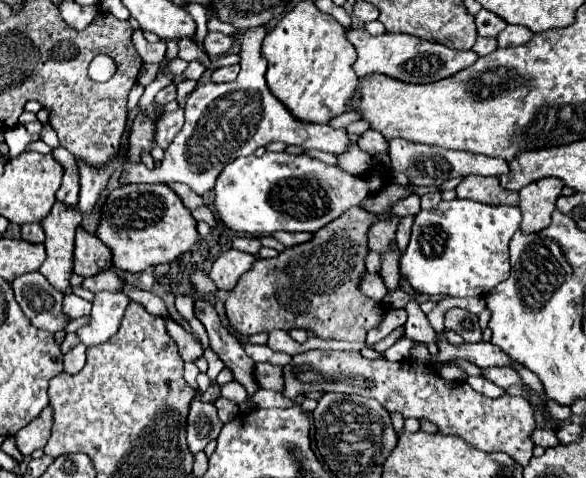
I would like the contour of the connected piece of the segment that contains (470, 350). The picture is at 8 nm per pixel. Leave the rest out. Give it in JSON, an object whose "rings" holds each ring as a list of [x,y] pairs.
{"rings":[[[444,334],[438,336],[438,360],[446,362],[452,358],[466,358],[472,364],[480,366],[480,368],[492,368],[492,366],[518,366],[518,362],[514,358],[510,358],[506,352],[502,354],[502,350],[498,346],[494,346],[492,342],[478,342],[478,344],[460,344],[460,346],[452,346],[446,342]]]}

